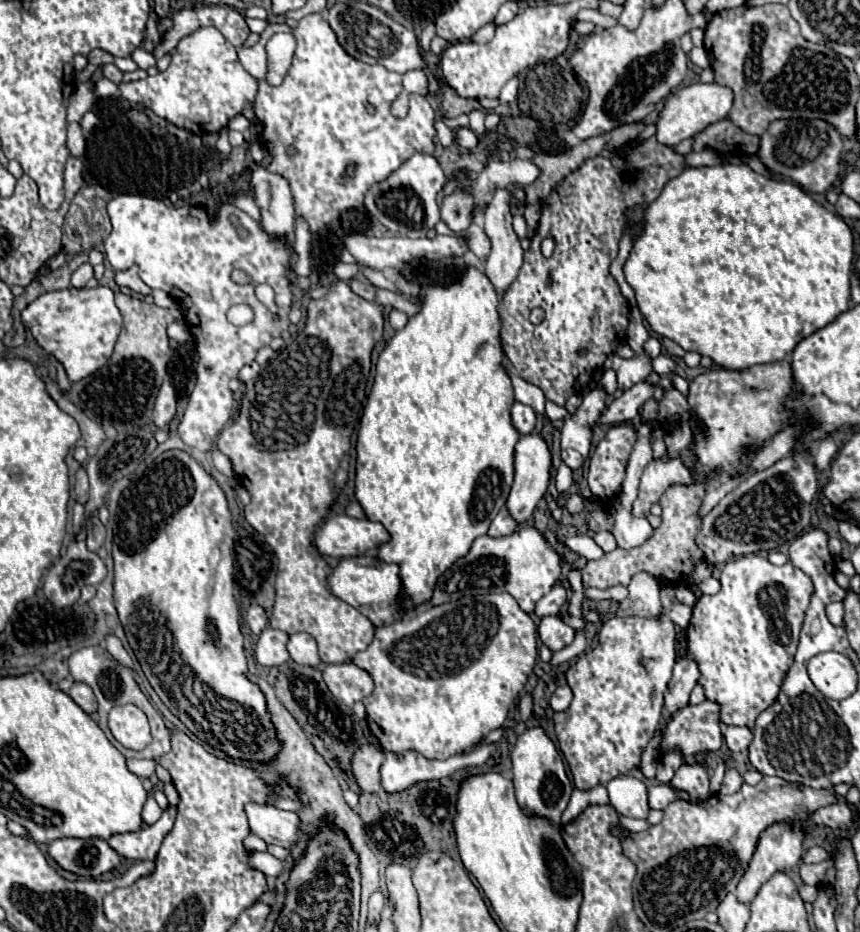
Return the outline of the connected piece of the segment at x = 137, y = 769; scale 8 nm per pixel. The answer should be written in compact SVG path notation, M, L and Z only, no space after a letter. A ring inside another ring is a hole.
M129 758L127 760L127 768L133 772L133 774L137 774L139 778L147 778L147 776L151 776L153 772L155 772L155 760L137 760L137 758Z

